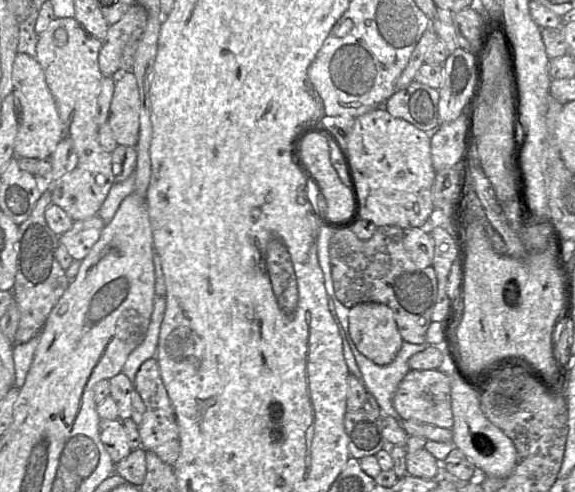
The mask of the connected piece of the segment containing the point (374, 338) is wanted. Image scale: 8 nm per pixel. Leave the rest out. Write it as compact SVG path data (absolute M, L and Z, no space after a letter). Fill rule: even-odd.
M375 302L357 304L350 309L349 334L358 350L379 366L392 363L404 343L393 311Z

